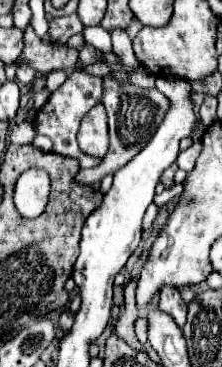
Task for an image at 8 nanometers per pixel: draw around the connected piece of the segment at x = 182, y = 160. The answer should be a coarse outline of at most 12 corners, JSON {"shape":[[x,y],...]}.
{"shape":[[193,142],[177,156],[177,166],[189,172],[201,154],[201,142]]}

